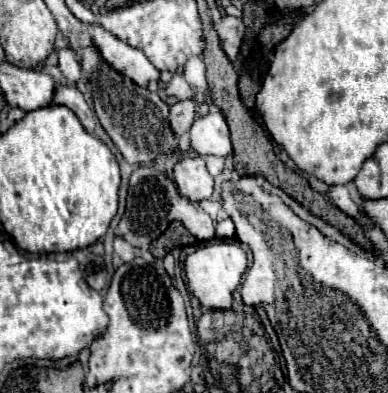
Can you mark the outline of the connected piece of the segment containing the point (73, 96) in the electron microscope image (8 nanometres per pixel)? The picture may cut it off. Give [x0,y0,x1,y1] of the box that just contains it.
[50,85,94,133]

